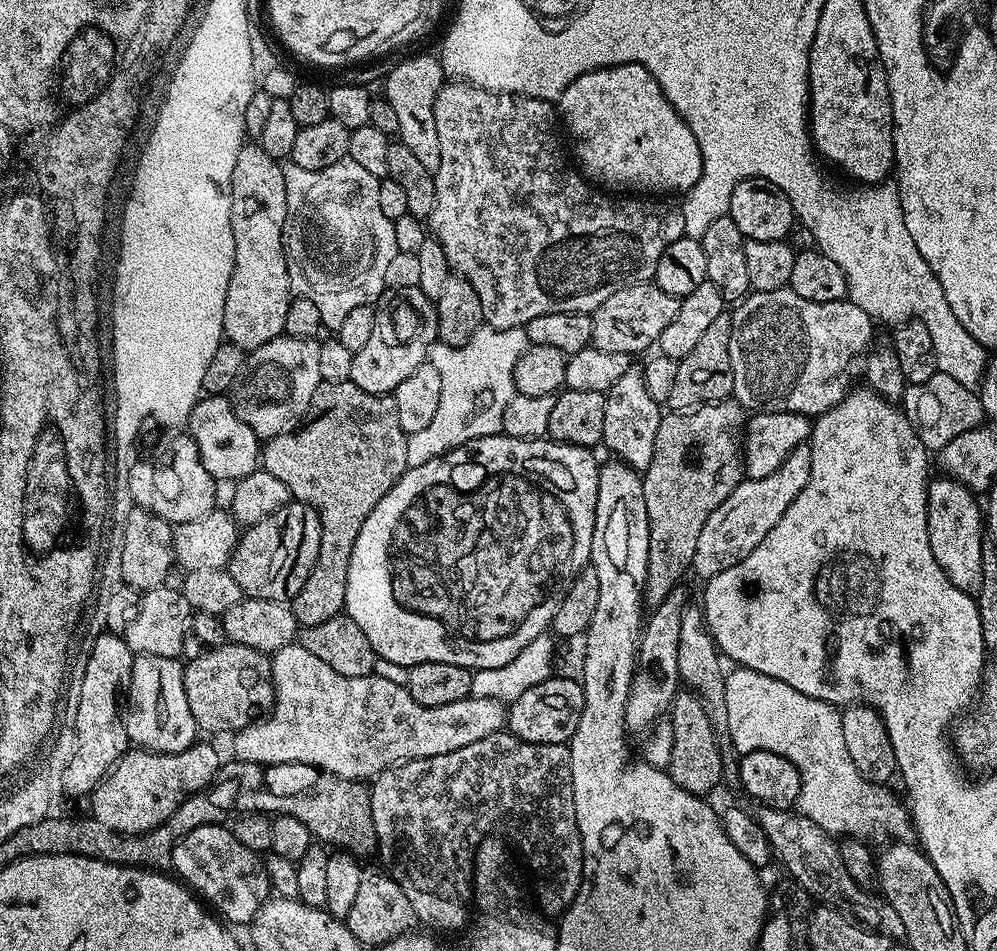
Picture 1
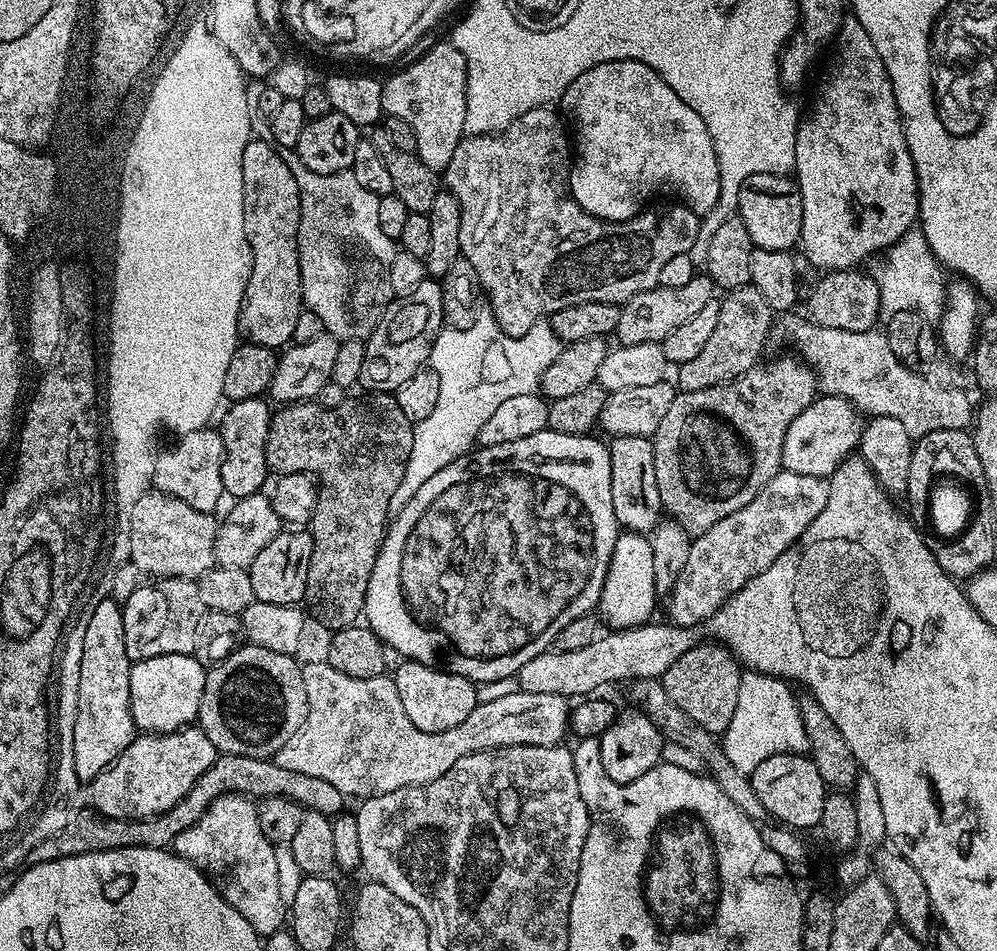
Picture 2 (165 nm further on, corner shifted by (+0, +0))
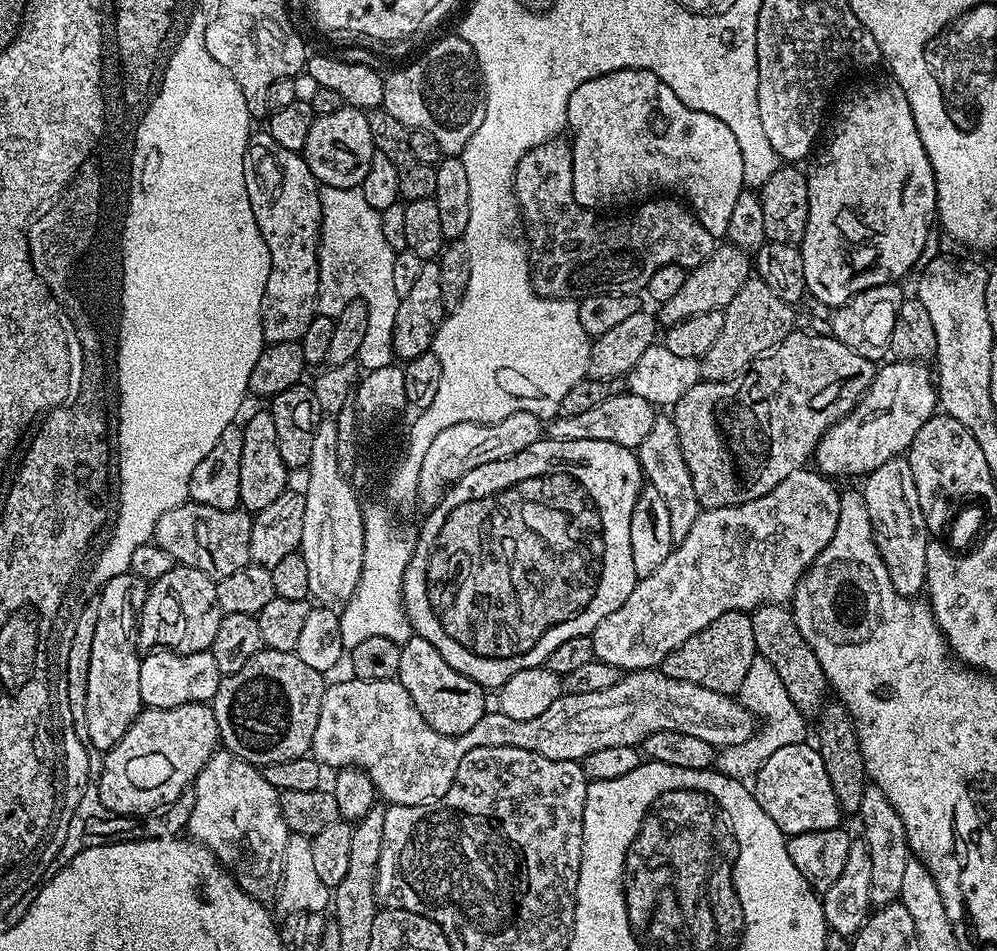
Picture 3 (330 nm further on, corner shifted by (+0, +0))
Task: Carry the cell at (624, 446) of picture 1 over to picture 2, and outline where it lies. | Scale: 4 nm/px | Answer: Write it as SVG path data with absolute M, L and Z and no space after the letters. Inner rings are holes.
M617 436L608 444L608 453L610 454L610 466L606 472L612 478L612 509L616 515L617 525L630 532L641 534L651 533L652 529L662 519L658 482L654 478L654 450L652 449L652 440L646 436Z

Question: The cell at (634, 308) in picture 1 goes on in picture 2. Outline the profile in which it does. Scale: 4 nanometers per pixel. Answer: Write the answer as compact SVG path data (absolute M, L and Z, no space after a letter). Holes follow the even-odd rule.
M698 274L686 282L686 286L681 288L655 287L645 292L640 292L636 296L631 296L624 301L618 326L614 333L615 339L620 344L660 344L670 334L670 330L678 330L682 322L687 322L689 318L694 318L706 302L717 299L718 289L716 283L707 274Z

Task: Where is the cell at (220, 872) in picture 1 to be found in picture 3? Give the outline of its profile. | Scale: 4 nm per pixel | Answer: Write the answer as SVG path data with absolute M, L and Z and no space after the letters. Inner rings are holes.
M217 750L196 775L194 810L186 832L197 844L206 846L236 881L256 900L268 902L277 895L284 879L286 842L290 835L282 818L280 792L266 782L257 765L238 758L233 752Z

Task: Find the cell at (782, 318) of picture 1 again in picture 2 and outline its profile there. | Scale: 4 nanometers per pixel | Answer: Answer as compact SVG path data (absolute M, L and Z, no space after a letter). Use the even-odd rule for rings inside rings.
M792 314L787 317L788 325L784 332L788 340L797 348L799 359L818 373L818 388L823 395L841 396L855 404L861 413L875 416L890 416L906 426L913 438L934 434L934 430L967 429L974 420L974 403L960 388L939 388L927 375L912 372L890 350L890 342L883 331L855 332L854 330L834 330L822 328L803 315Z

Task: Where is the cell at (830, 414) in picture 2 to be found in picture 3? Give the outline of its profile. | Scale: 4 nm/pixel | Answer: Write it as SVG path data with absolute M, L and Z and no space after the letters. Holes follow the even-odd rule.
M896 360L879 365L872 387L862 399L818 442L814 453L814 464L823 475L859 476L872 472L890 459L907 453L914 442L914 434L926 426L932 416L937 415L937 385L929 365L911 360Z

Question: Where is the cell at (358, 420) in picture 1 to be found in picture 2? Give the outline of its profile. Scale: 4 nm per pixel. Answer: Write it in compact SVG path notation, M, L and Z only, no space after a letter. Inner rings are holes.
M364 394L361 400L346 398L340 406L323 408L315 402L280 406L273 411L266 438L266 462L273 473L312 472L319 483L316 508L310 521L312 553L306 570L303 603L306 612L327 630L350 628L361 619L368 580L380 544L390 524L390 498L406 474L406 462L414 446L412 421L402 414L395 395Z

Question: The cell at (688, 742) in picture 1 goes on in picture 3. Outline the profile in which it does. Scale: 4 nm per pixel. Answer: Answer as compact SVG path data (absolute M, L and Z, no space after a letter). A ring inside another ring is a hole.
M727 612L722 614L722 618L714 618L710 626L698 630L698 634L686 638L686 642L682 642L682 646L678 646L664 660L662 671L675 680L735 697L750 670L750 662L757 658L751 615L746 612Z

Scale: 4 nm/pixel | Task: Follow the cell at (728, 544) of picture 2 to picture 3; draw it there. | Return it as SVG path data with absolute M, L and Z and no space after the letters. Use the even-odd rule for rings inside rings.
M803 467L794 474L790 474L790 478L782 478L782 482L778 482L778 486L774 486L774 490L762 494L762 498L754 498L750 502L738 506L703 509L698 514L698 518L694 518L694 526L690 526L690 534L686 534L686 538L673 547L672 553L666 558L666 562L662 562L662 566L658 566L658 570L654 570L654 574L637 579L630 598L626 598L626 602L622 602L622 606L618 606L618 610L614 610L614 614L610 614L606 618L602 618L602 622L598 622L598 626L591 634L596 659L609 663L610 666L618 667L625 673L656 670L663 665L664 660L673 650L682 646L682 642L686 642L686 638L698 634L698 630L710 626L710 622L714 622L714 618L722 618L722 614L727 612L751 613L762 604L787 605L792 597L796 595L796 585L804 577L806 569L812 565L814 558L818 558L818 554L822 554L822 550L826 550L830 538L834 538L834 530L838 530L838 514L840 513L840 492L838 488L832 485L835 483L829 477L819 471L808 471L807 467Z

